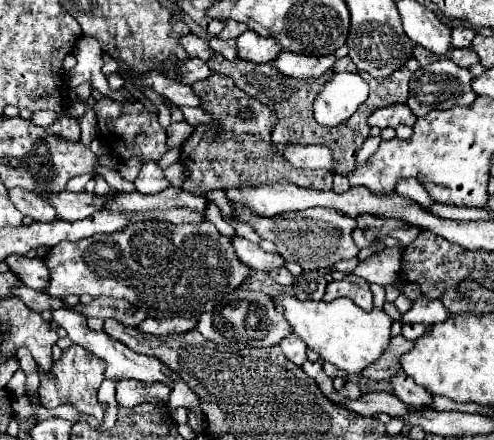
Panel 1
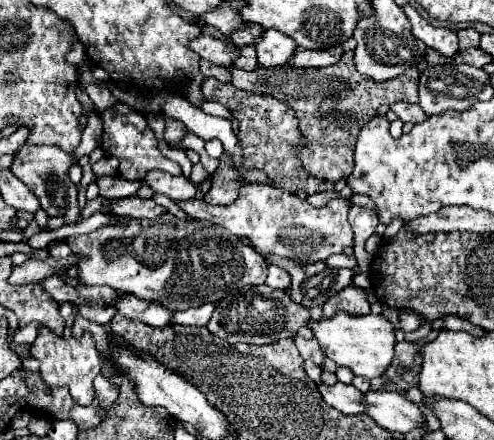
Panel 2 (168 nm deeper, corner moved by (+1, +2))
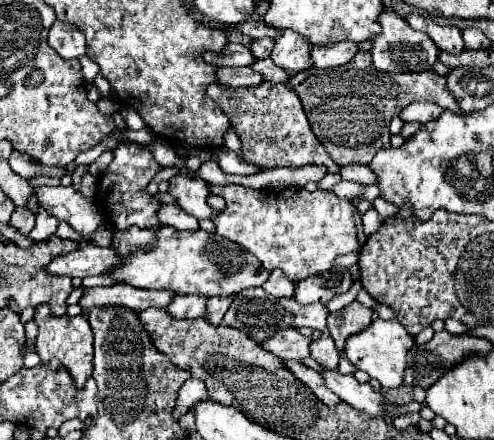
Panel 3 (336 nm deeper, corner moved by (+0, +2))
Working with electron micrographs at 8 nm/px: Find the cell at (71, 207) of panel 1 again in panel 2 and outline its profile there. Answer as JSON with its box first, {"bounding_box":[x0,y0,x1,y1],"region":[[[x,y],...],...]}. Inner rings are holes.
{"bounding_box":[110,196,168,218],"region":[[[130,196],[114,200],[110,212],[116,216],[130,216],[130,218],[156,218],[160,214],[166,214],[168,210],[164,206],[158,206],[154,200],[142,200],[138,196]]]}

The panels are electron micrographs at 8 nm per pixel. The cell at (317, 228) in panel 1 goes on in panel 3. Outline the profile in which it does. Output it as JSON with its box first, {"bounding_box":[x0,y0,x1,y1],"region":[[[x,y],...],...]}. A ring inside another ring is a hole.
{"bounding_box":[209,184,359,280],"region":[[[209,184],[209,188],[211,194],[222,196],[226,202],[225,210],[213,218],[217,234],[247,248],[269,272],[281,268],[289,280],[303,280],[329,270],[337,256],[359,250],[355,206],[333,192],[307,192],[305,188],[259,192],[239,184]]]}

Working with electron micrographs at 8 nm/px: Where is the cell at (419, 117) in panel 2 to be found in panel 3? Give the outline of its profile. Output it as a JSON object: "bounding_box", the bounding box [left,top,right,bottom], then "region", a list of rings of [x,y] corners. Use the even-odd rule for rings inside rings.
{"bounding_box":[399,102,443,124],"region":[[[413,102],[409,106],[405,106],[399,114],[399,118],[403,122],[419,122],[419,124],[425,124],[429,120],[435,120],[439,118],[439,114],[443,112],[441,106],[437,104],[427,104],[427,102]]]}

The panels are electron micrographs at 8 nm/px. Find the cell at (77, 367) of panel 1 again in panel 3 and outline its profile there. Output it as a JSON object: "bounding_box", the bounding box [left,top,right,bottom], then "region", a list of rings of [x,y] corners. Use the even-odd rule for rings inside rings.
{"bounding_box":[35,306,93,390],"region":[[[39,306],[35,310],[35,322],[39,326],[39,334],[37,334],[37,352],[41,356],[43,362],[49,360],[59,360],[65,370],[71,374],[75,388],[81,390],[87,382],[87,378],[93,374],[93,332],[91,326],[87,322],[87,318],[83,314],[75,316],[75,318],[53,318],[49,312],[49,306]]]}

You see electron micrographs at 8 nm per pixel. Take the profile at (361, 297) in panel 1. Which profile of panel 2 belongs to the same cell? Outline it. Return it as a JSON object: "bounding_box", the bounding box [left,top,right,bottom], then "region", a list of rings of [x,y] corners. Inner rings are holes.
{"bounding_box":[324,286,370,318],"region":[[[348,286],[342,292],[334,294],[326,304],[324,304],[324,318],[332,318],[332,314],[336,314],[338,310],[344,310],[346,314],[368,314],[370,312],[370,304],[366,298],[366,292],[362,288],[356,286]]]}

